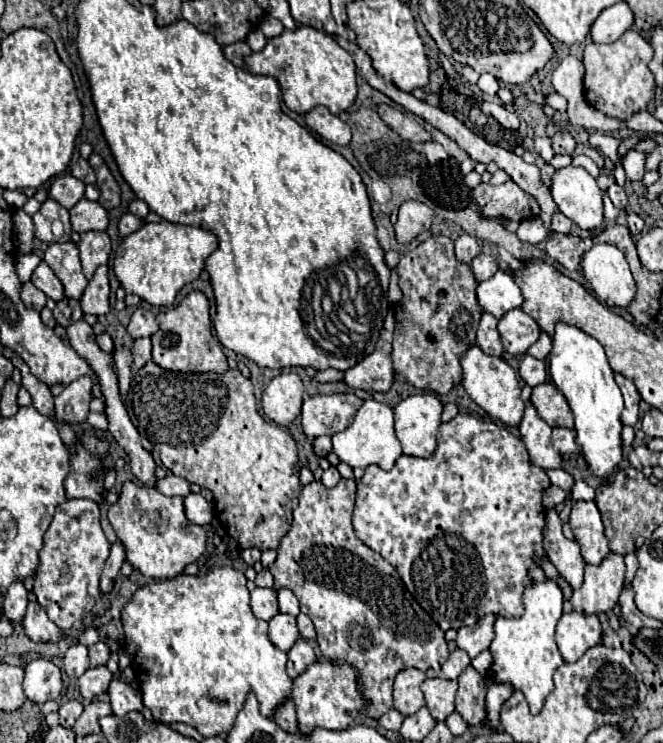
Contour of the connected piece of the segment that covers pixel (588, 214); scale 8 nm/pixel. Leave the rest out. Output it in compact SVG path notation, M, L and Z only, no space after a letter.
M562 167L554 173L550 193L558 209L582 229L596 229L604 221L602 191L584 167Z

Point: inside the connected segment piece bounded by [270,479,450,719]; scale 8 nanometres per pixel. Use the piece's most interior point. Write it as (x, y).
(363, 614)

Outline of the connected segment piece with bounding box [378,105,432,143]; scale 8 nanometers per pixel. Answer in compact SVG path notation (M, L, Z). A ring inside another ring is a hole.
M380 105L378 107L378 113L384 119L384 123L390 129L394 129L402 139L418 141L418 143L432 141L432 135L420 123L416 123L412 117L408 117L406 113L400 113L398 109L394 109L390 105Z

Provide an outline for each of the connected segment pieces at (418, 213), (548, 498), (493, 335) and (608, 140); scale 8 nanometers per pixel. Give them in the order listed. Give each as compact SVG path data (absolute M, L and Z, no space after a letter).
M404 201L400 205L398 221L394 225L396 239L400 243L410 243L418 233L428 231L434 219L434 211L418 201Z
M550 485L546 491L544 491L544 507L550 511L554 509L558 503L562 503L564 499L568 497L568 491L556 487L556 485Z
M482 313L482 319L480 319L480 325L478 325L476 343L480 345L480 349L484 353L500 357L504 349L502 349L502 341L500 341L496 325L498 325L498 319L492 313Z
M594 131L590 133L590 145L594 149L598 149L604 157L610 157L612 161L618 161L618 145L620 145L620 139L614 139L612 135L606 135L606 133L600 133L600 131Z

